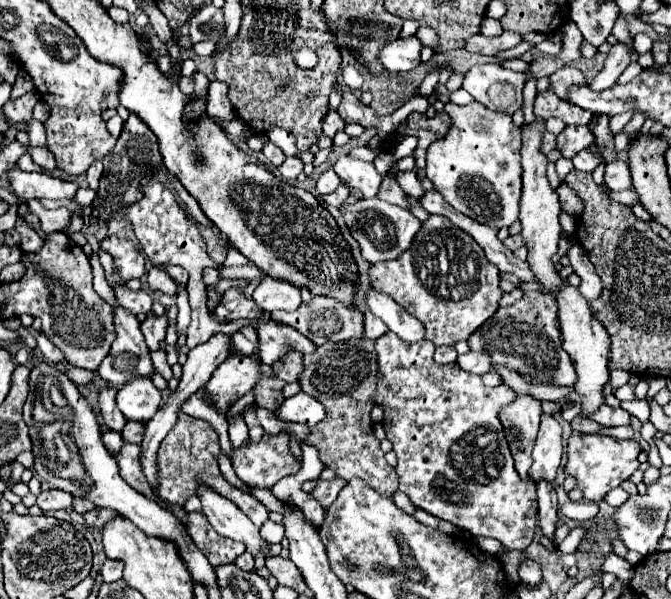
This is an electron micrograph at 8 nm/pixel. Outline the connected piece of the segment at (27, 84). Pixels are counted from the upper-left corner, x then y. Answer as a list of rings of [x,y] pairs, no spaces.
[[[20,71],[18,77],[16,77],[16,83],[12,87],[12,97],[10,99],[16,99],[16,97],[22,97],[24,93],[28,91],[34,91],[34,83],[30,81],[30,75],[26,75],[26,71]]]

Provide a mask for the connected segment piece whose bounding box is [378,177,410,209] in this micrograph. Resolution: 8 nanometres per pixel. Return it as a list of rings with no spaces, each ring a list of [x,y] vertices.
[[[384,177],[382,187],[380,187],[380,193],[378,193],[378,199],[410,209],[408,195],[406,195],[406,193],[404,193],[404,189],[398,185],[398,181],[396,181],[396,179],[392,179],[392,177]]]

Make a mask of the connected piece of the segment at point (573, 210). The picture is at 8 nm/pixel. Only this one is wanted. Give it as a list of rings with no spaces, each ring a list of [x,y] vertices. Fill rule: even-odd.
[[[560,185],[558,187],[558,195],[560,195],[562,211],[566,211],[570,215],[578,215],[578,211],[582,209],[582,203],[578,201],[578,195],[574,191],[570,191],[568,185]]]

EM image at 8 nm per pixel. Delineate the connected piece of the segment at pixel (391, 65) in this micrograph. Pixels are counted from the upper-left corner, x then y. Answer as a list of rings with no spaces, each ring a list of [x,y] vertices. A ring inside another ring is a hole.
[[[416,35],[396,39],[394,43],[384,45],[380,51],[380,61],[388,71],[410,71],[420,65],[422,41]]]

